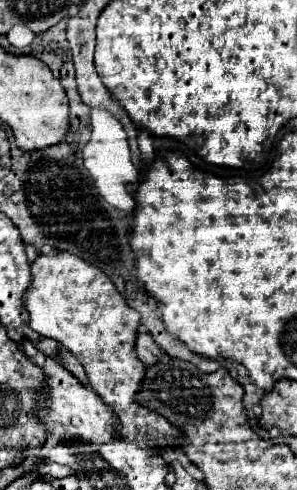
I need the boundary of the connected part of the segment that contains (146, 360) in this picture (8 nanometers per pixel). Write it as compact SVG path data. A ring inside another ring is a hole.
M137 334L135 352L137 352L137 358L139 358L145 366L155 364L155 362L159 360L159 356L163 354L161 348L155 344L155 340L153 340L149 334Z

